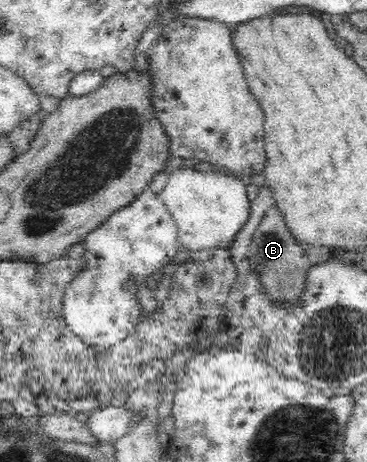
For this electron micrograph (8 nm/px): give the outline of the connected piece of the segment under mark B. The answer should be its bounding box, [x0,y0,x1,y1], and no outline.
[246,205,331,307]

